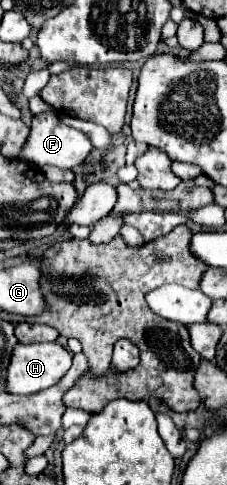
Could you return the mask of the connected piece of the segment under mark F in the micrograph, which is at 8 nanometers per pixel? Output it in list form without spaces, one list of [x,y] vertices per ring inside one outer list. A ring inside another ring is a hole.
[[[41,113],[31,123],[31,135],[29,135],[29,141],[23,147],[23,153],[21,153],[19,159],[35,163],[37,167],[53,165],[53,167],[59,167],[59,169],[75,169],[77,165],[81,165],[85,161],[85,157],[91,151],[93,151],[93,145],[83,131],[63,125],[59,121],[59,117],[55,117],[55,115]]]

